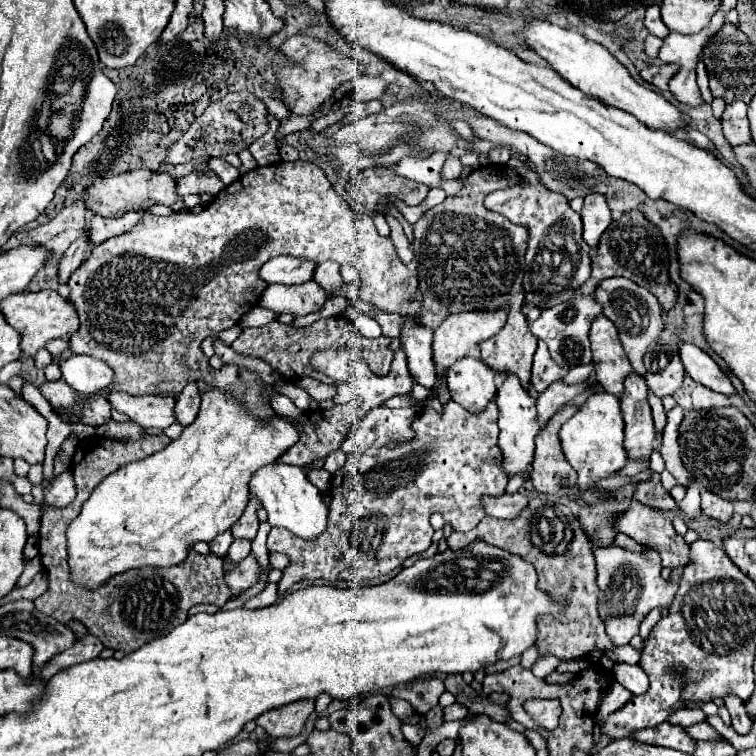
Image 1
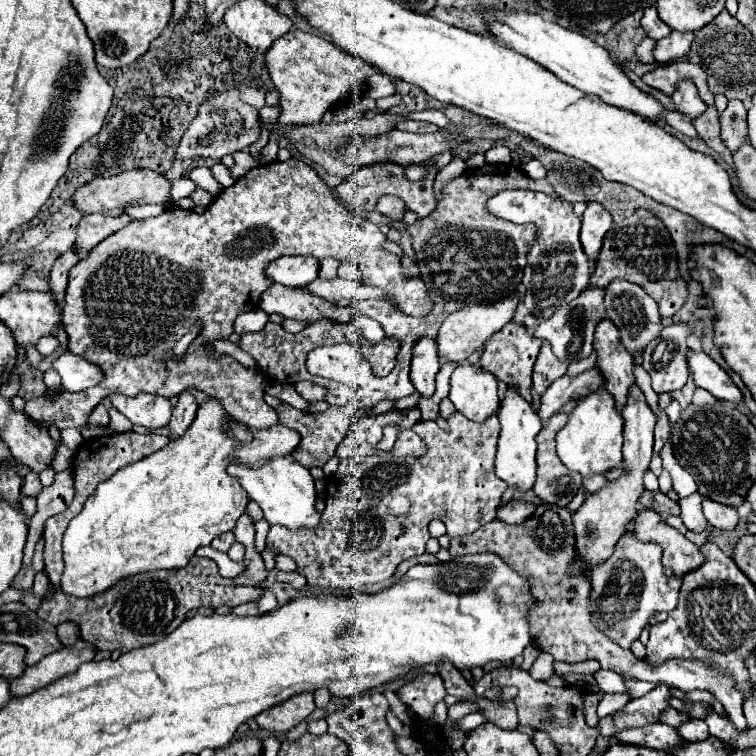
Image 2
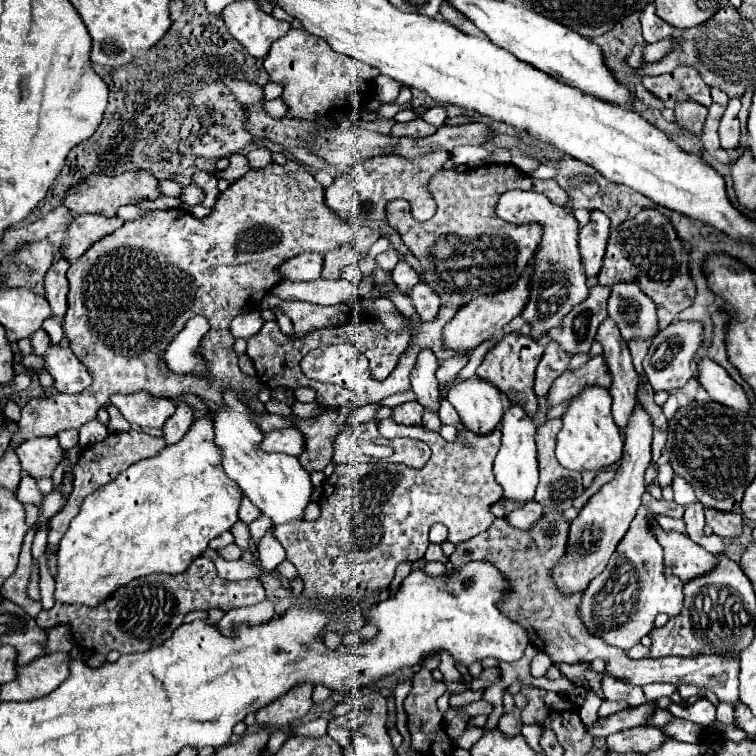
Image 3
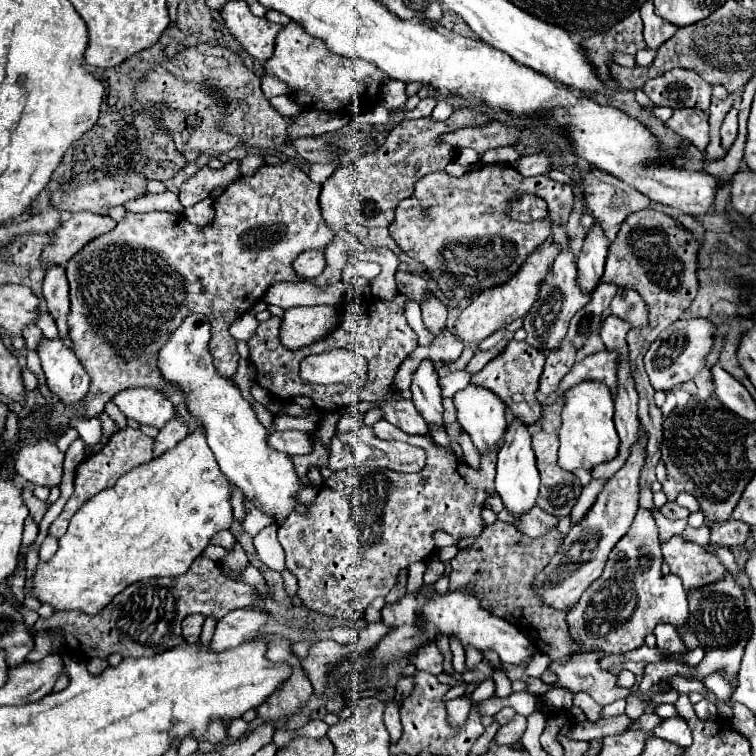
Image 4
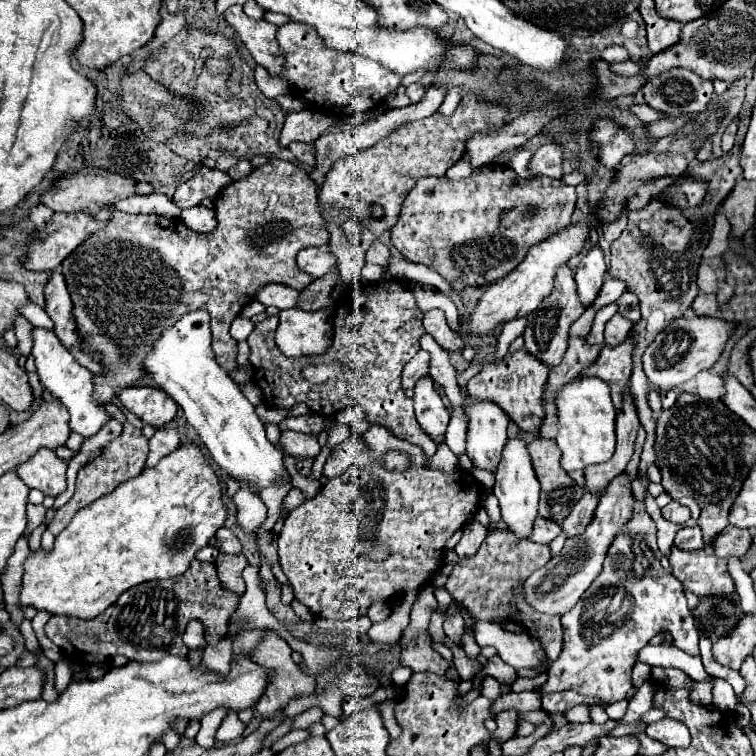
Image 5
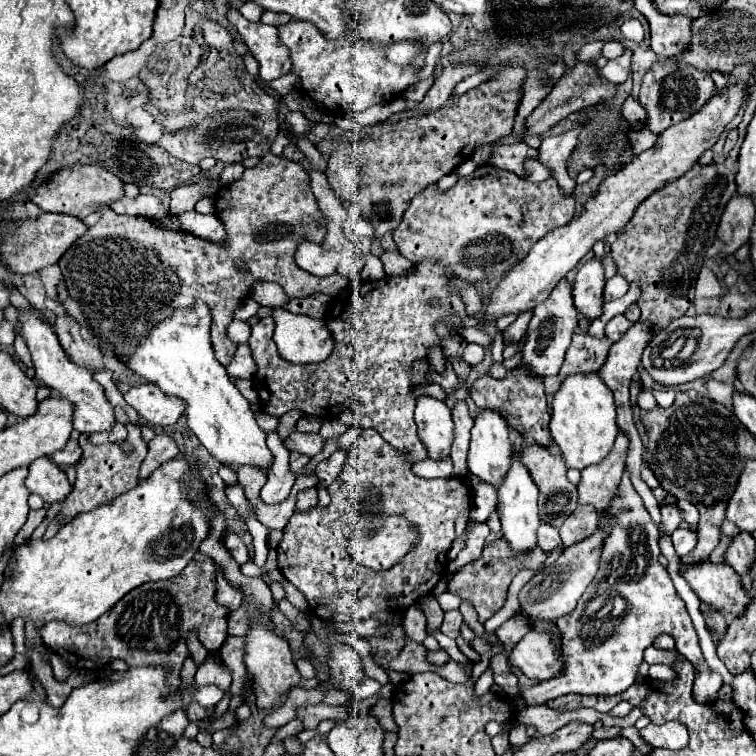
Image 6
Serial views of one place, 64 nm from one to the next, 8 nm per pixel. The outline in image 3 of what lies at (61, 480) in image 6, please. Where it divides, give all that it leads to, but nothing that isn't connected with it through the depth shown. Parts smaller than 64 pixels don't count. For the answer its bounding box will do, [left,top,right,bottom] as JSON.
[16,436,62,480]

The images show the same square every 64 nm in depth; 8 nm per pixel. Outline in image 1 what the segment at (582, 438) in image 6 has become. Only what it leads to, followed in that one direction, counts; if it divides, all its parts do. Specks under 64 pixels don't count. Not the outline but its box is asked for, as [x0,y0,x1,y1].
[560,392,628,490]

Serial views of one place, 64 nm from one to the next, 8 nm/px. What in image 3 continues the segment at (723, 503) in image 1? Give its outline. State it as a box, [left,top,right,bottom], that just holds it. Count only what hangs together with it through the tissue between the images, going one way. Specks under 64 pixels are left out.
[704,508,742,536]

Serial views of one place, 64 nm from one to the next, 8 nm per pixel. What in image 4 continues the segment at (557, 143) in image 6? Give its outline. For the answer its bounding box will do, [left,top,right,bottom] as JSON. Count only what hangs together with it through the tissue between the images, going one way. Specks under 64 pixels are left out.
[518,152,552,176]

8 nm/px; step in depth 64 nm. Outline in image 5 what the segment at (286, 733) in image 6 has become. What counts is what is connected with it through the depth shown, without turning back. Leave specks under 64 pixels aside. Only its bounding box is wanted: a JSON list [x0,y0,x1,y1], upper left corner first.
[292,707,324,730]

